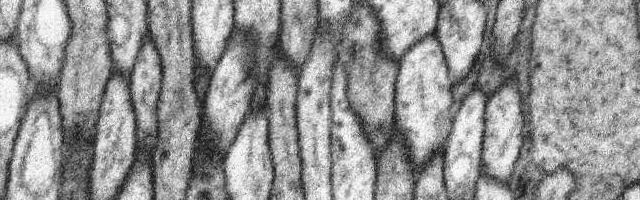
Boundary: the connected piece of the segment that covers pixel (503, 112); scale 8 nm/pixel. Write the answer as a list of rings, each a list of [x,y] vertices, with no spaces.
[[[503,74],[503,80],[498,90],[485,104],[483,112],[483,137],[481,144],[481,172],[487,177],[493,177],[502,183],[508,182],[514,162],[518,158],[520,150],[522,129],[522,116],[520,116],[520,96],[516,92],[516,86],[508,82]]]

